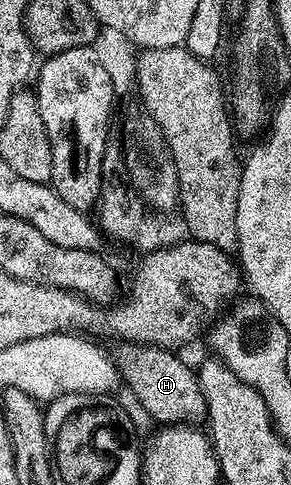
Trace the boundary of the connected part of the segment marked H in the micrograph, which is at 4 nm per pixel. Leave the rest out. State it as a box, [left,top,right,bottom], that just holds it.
[116,341,203,425]

